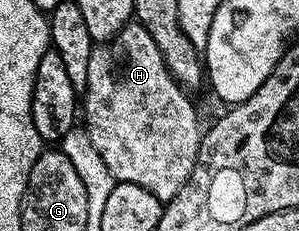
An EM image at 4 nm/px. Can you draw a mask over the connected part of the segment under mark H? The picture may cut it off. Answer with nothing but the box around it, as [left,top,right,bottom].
[80,22,203,201]

